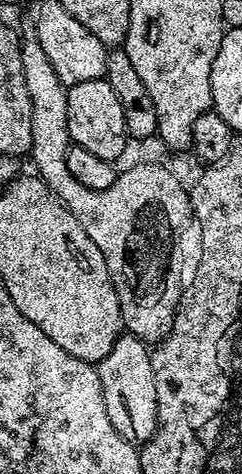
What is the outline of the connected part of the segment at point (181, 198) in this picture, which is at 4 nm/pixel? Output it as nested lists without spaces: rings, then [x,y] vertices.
[[[28,36],[20,43],[22,56],[22,76],[26,76],[26,92],[30,92],[32,101],[32,149],[30,159],[36,165],[35,173],[48,186],[49,190],[63,202],[64,206],[86,228],[86,236],[98,244],[98,252],[106,260],[106,268],[112,277],[114,288],[118,292],[118,304],[122,308],[122,320],[127,333],[145,343],[159,343],[172,333],[176,312],[182,302],[180,278],[172,267],[172,253],[176,250],[176,237],[180,229],[188,222],[190,214],[190,194],[176,179],[172,170],[167,170],[160,162],[140,162],[128,171],[117,173],[116,182],[105,190],[86,188],[72,175],[68,166],[70,139],[68,136],[68,87],[54,72],[54,64],[42,52],[42,44],[34,36]]]

